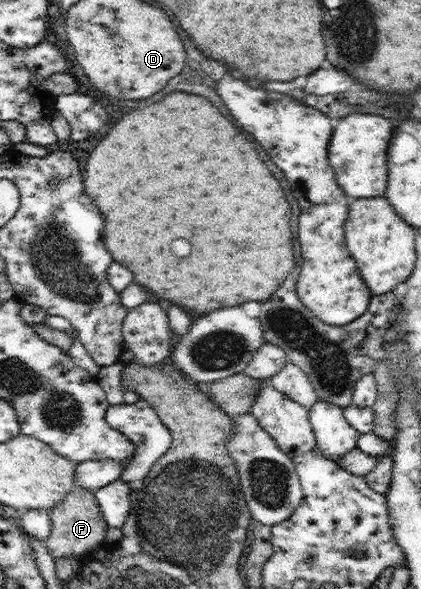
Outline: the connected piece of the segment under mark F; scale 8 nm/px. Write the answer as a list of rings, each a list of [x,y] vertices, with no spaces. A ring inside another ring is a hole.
[[[75,485],[49,514],[52,528],[46,545],[55,560],[70,556],[81,557],[105,544],[105,529],[108,528],[108,523],[101,513],[94,492]]]

